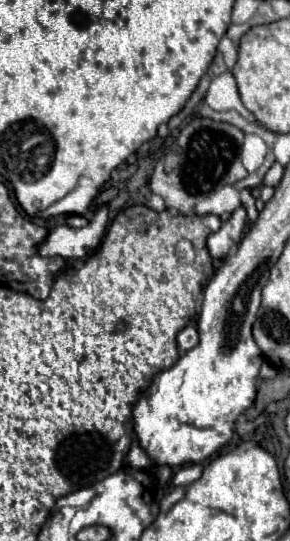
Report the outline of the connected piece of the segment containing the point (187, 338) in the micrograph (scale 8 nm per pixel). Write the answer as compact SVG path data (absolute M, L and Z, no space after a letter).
M186 326L180 334L178 334L178 346L182 350L192 350L198 344L198 330L194 326Z

